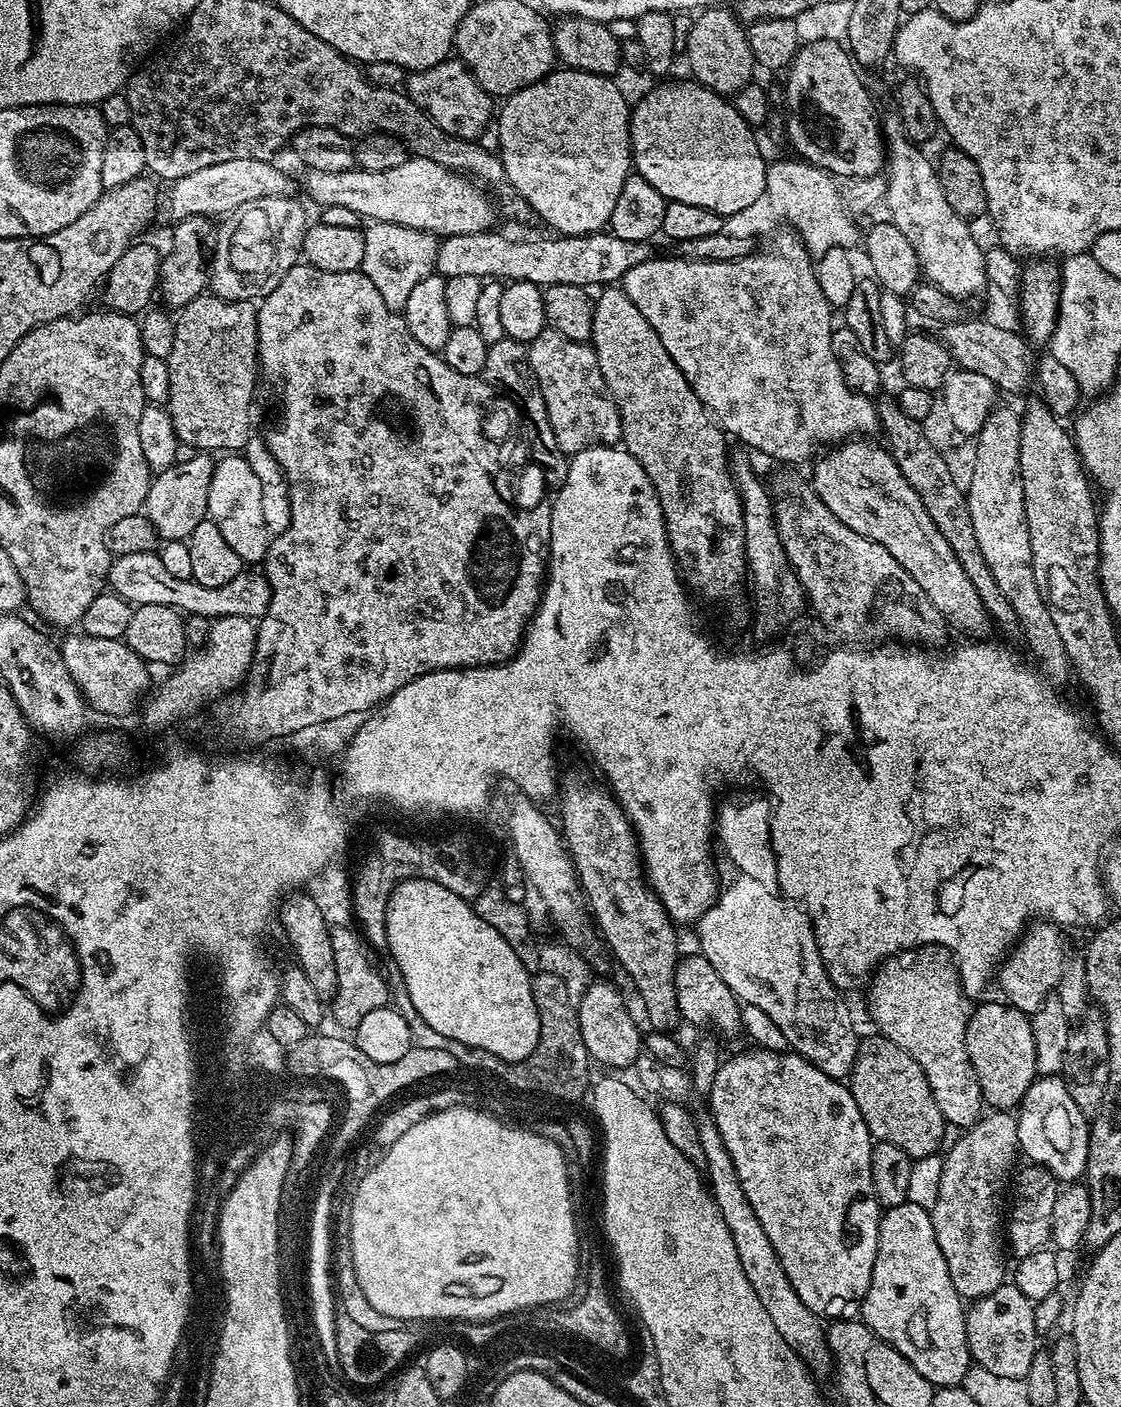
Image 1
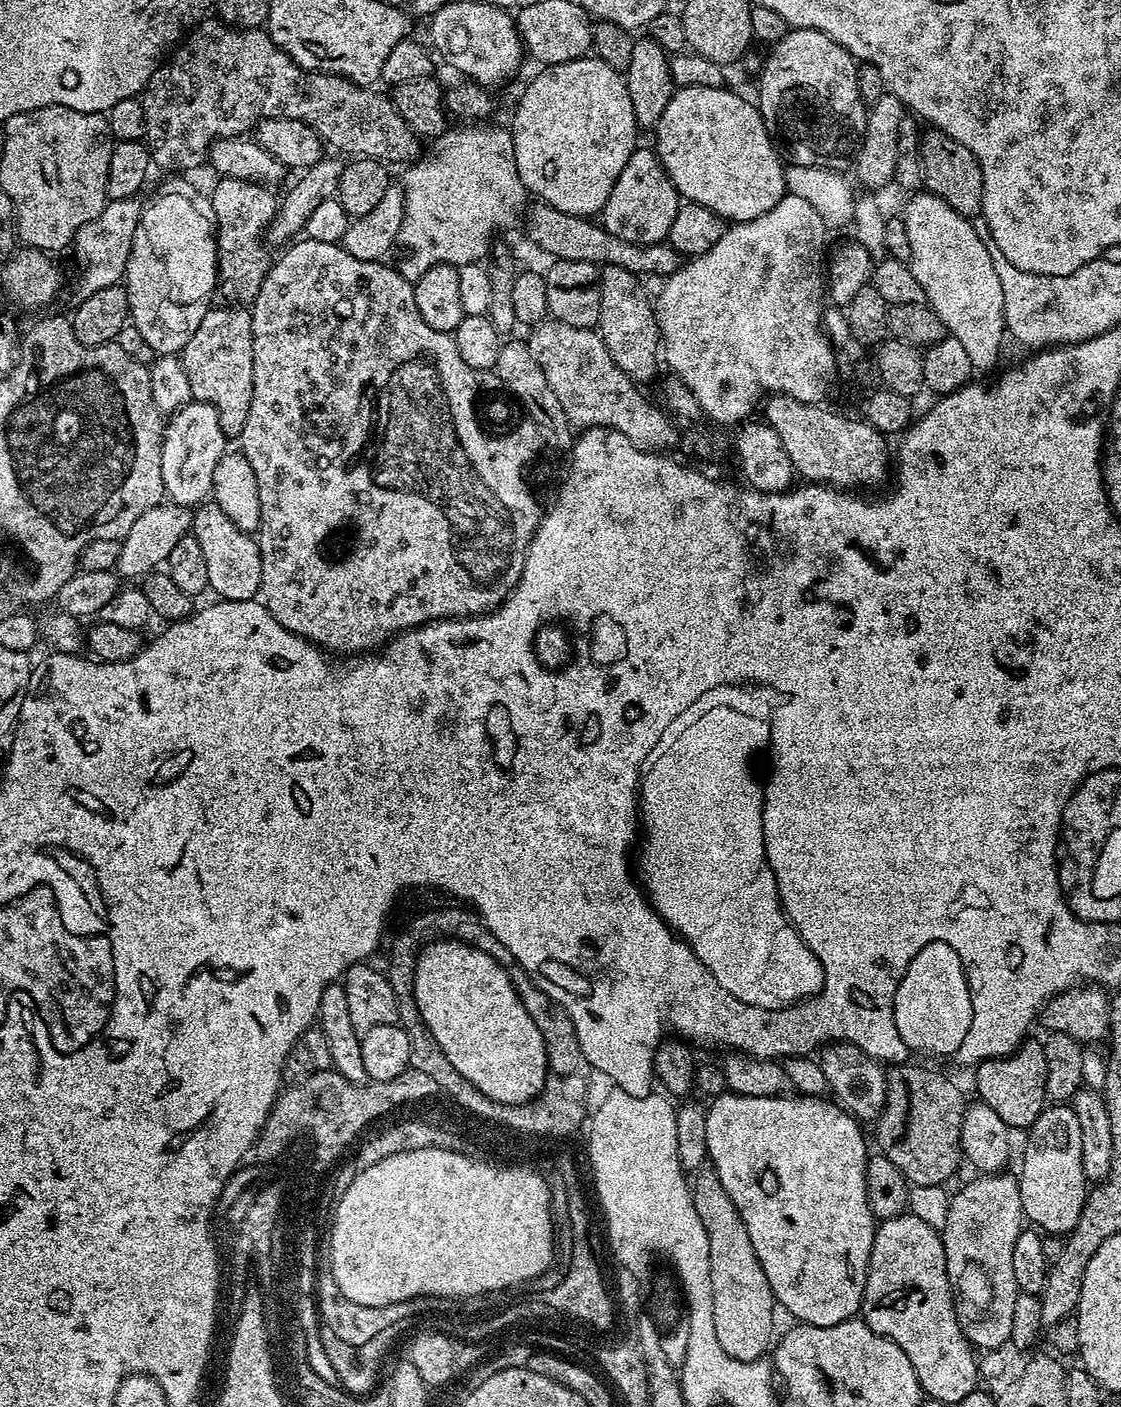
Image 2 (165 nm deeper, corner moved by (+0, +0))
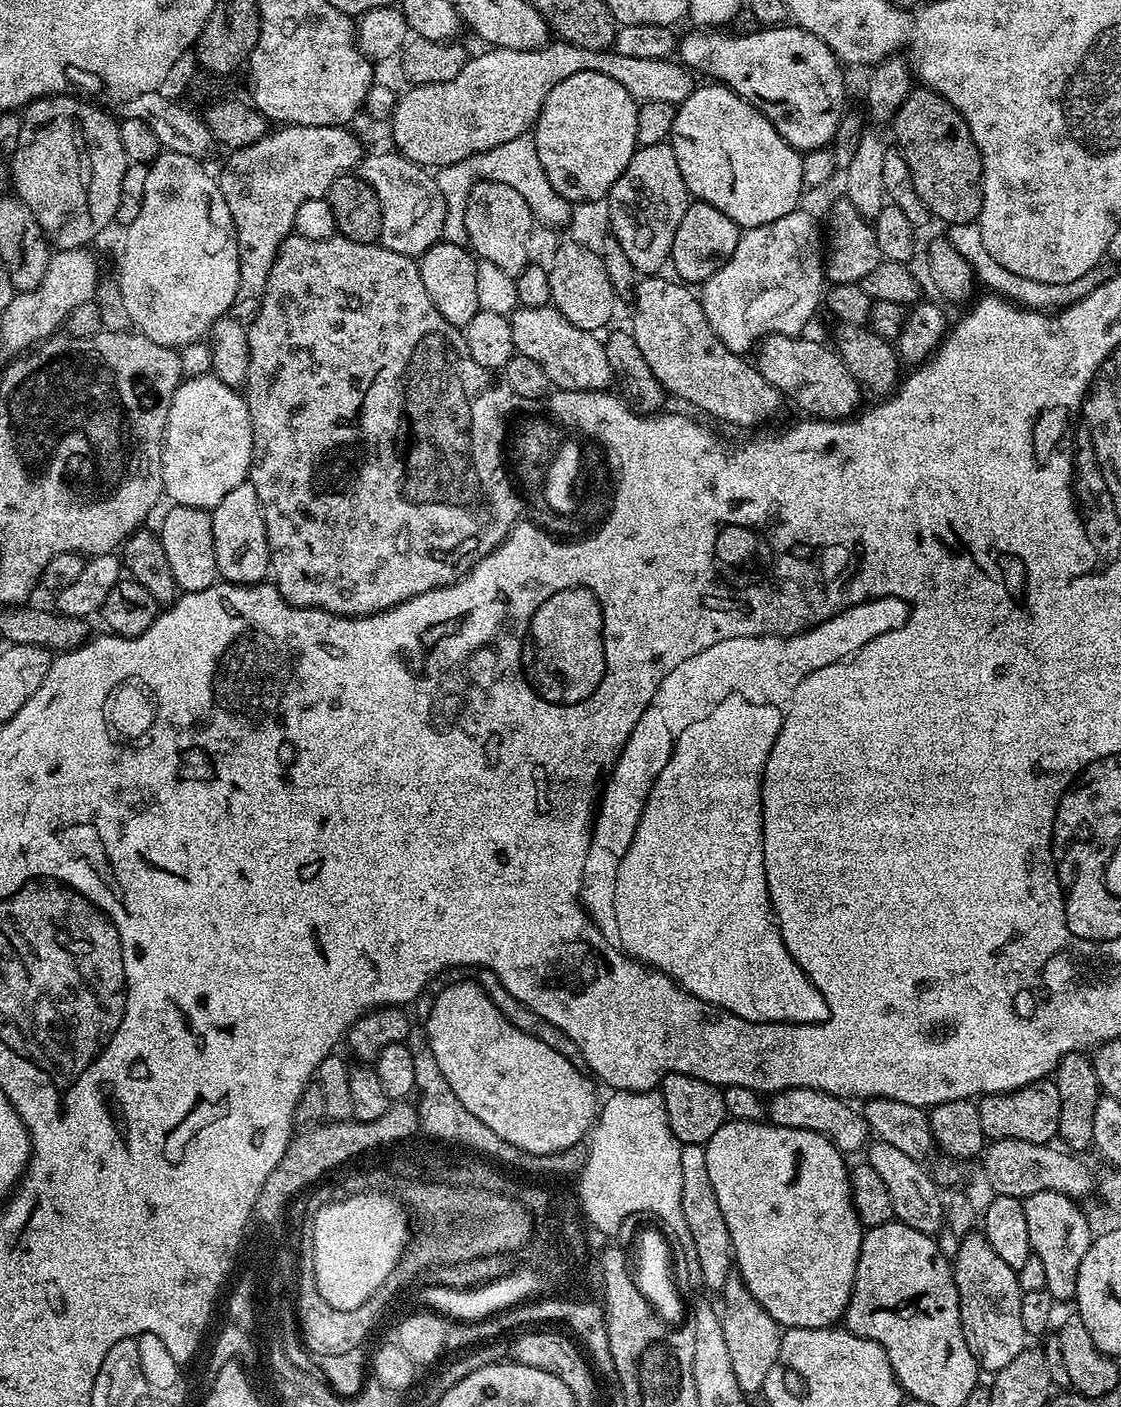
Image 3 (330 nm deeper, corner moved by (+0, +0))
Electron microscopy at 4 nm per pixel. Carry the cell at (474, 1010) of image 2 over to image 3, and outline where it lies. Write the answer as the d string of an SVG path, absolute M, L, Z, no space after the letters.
M478 983L452 984L441 992L437 991L426 1025L427 1051L434 1054L438 1070L442 1070L450 1090L458 1094L458 1102L462 1102L474 1118L486 1122L494 1134L506 1138L510 1146L518 1146L518 1150L529 1152L531 1156L553 1156L555 1152L577 1147L580 1139L591 1133L598 1115L593 1077L588 1074L583 1076L583 1071L558 1054L557 1050L516 1029Z

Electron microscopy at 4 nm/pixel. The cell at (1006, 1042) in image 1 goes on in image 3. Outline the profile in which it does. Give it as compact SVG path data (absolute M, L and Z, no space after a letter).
M1039 1080L1027 1084L1013 1092L999 1092L993 1096L985 1096L979 1101L982 1130L989 1141L993 1140L1021 1140L1031 1144L1047 1144L1057 1139L1060 1130L1060 1111L1062 1098L1058 1098L1058 1086L1051 1080Z

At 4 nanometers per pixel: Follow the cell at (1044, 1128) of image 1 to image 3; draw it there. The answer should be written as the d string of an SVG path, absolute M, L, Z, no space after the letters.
M1039 1192L1023 1197L1023 1202L1026 1227L1030 1229L1030 1246L1033 1253L1042 1258L1046 1268L1046 1291L1051 1294L1053 1301L1075 1301L1078 1266L1082 1266L1082 1258L1086 1258L1086 1250L1090 1250L1094 1239L1087 1214L1066 1192Z

